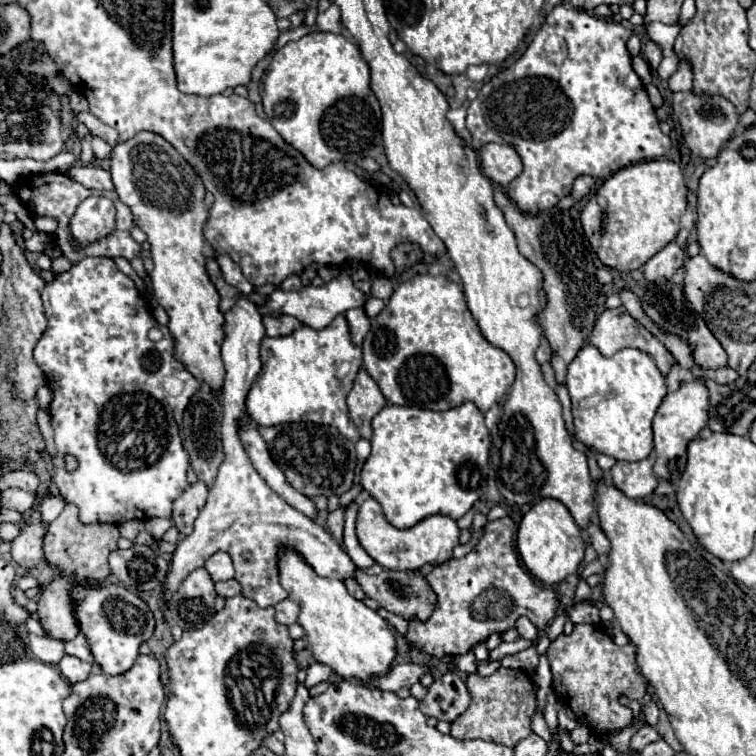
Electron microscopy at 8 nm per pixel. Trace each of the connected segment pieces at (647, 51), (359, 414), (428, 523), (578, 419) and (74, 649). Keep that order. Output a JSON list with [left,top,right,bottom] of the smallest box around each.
[[643,41,663,69],[347,369,387,439],[357,497,461,571],[567,345,667,461],[65,633,95,665]]

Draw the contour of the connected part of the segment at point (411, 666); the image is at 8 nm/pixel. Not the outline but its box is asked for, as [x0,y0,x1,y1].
[371,663,431,693]

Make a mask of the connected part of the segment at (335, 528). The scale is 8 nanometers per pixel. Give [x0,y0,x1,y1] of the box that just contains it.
[327,509,345,543]

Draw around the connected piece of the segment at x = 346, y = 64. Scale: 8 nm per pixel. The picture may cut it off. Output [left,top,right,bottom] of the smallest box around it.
[263,33,381,169]

